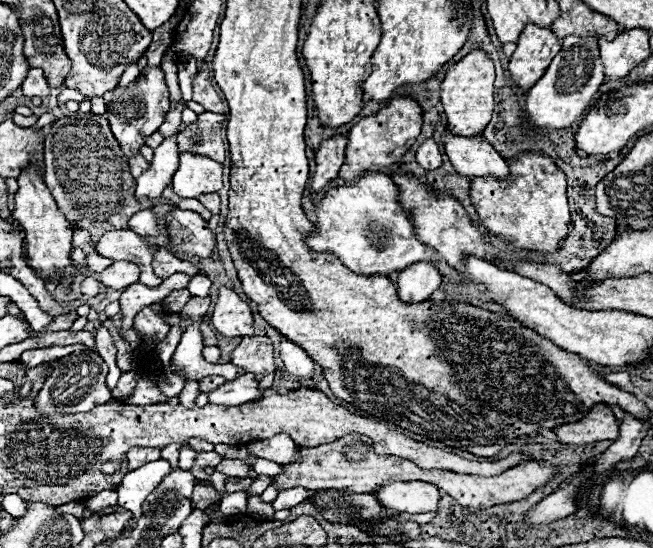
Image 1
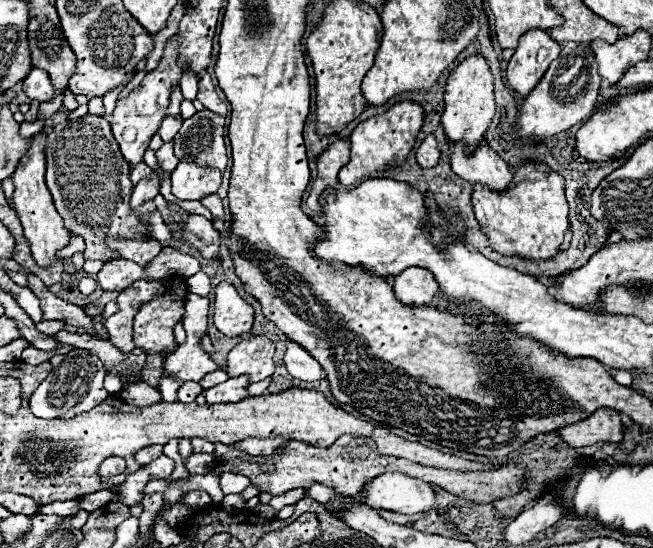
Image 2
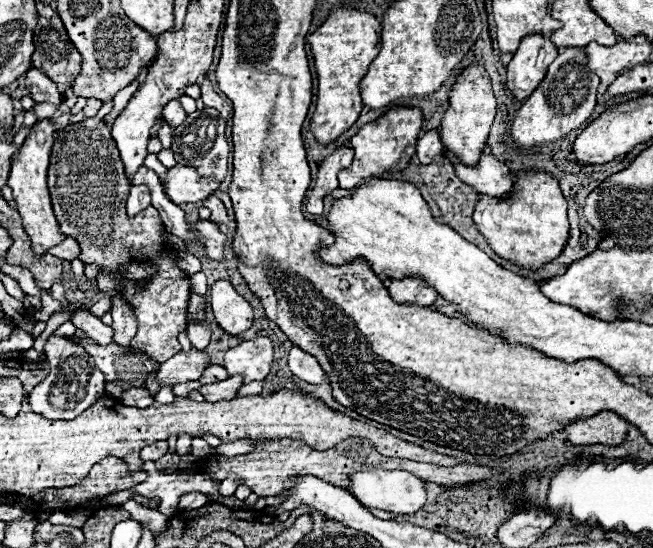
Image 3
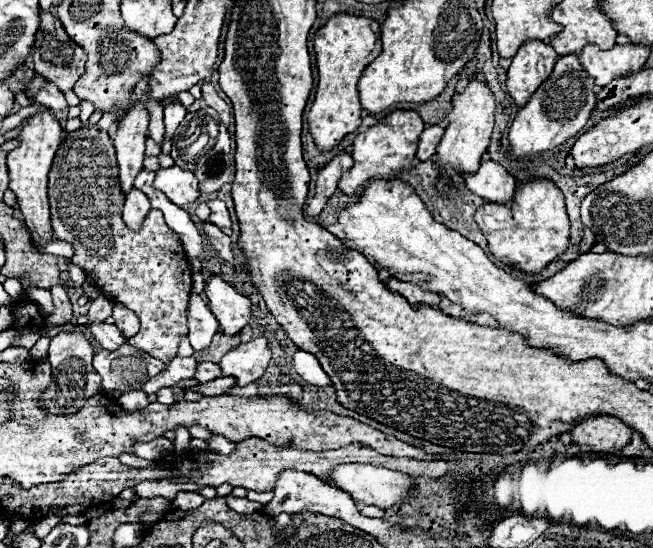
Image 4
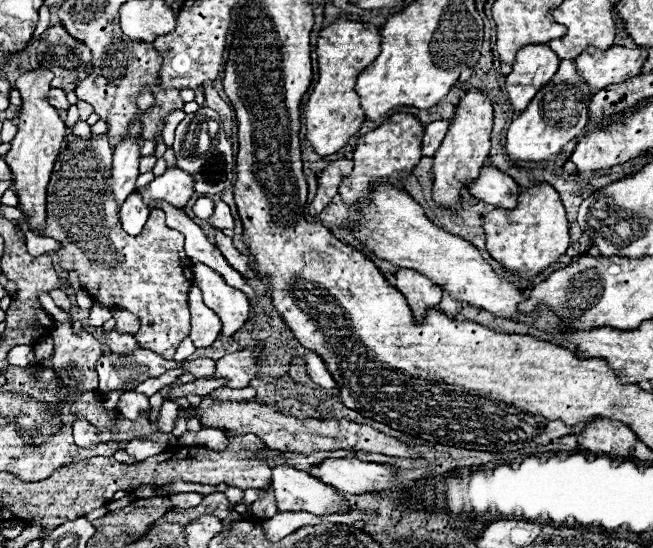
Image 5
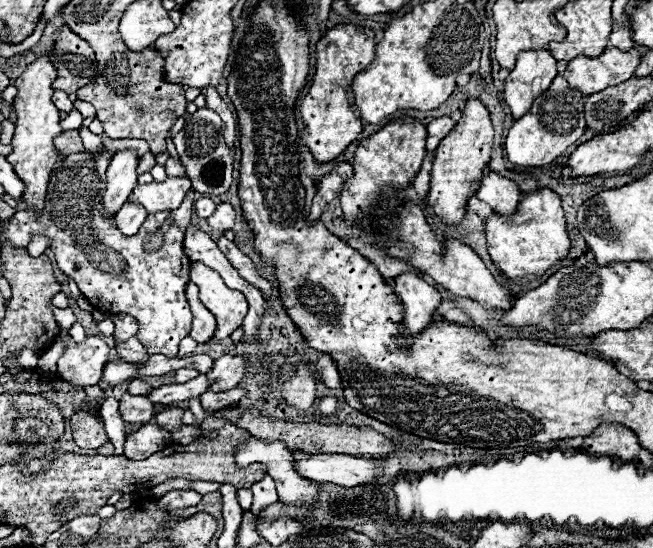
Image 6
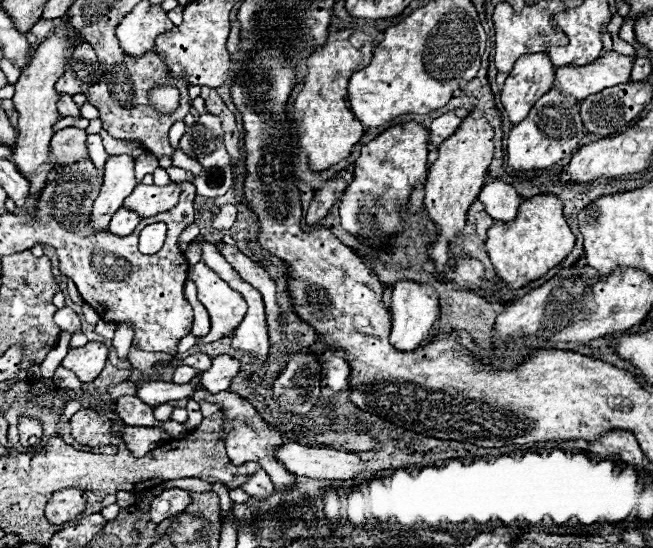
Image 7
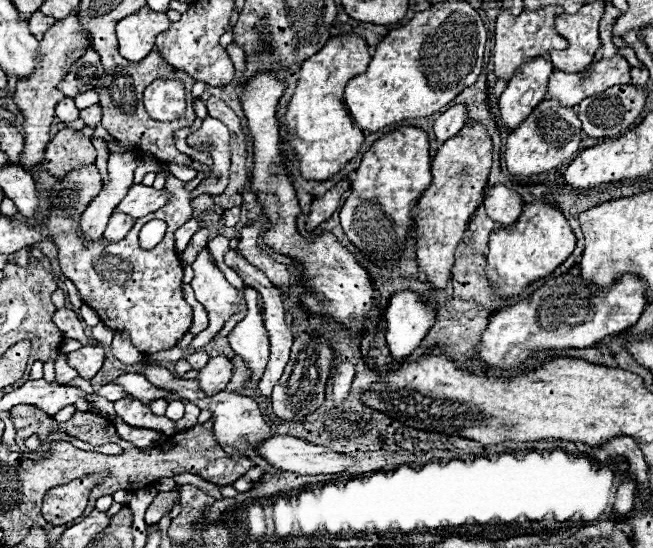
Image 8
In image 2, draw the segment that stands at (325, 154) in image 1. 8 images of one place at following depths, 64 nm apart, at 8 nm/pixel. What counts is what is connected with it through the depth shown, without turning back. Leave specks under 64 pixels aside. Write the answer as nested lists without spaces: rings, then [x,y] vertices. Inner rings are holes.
[[[336,140],[332,142],[320,156],[318,156],[318,176],[312,184],[310,196],[306,200],[308,208],[314,212],[320,212],[320,194],[334,186],[338,182],[338,172],[342,166],[346,166],[350,160],[350,142],[348,140]]]

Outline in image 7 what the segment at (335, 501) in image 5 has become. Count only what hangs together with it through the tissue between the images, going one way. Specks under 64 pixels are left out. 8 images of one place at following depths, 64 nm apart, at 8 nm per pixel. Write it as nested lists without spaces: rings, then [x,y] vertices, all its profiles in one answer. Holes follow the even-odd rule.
[[[196,390],[196,394],[192,396],[192,400],[196,400],[196,402],[202,402],[204,398],[206,398],[208,402],[212,402],[212,404],[220,404],[220,410],[224,412],[226,420],[230,420],[230,422],[234,424],[234,430],[226,436],[226,452],[228,452],[232,464],[240,466],[240,464],[246,464],[246,462],[258,462],[258,464],[268,472],[268,476],[272,478],[276,490],[284,490],[284,492],[294,490],[294,486],[296,486],[296,476],[292,476],[292,474],[290,474],[282,464],[278,464],[278,460],[272,456],[272,452],[274,452],[280,444],[284,444],[280,432],[274,430],[274,428],[270,428],[270,426],[262,420],[262,416],[256,412],[256,408],[254,408],[246,398],[240,398],[240,396],[234,394],[234,392],[228,392],[228,390],[226,390],[226,392],[220,392],[220,394],[212,396],[212,394],[208,394],[206,390]]]

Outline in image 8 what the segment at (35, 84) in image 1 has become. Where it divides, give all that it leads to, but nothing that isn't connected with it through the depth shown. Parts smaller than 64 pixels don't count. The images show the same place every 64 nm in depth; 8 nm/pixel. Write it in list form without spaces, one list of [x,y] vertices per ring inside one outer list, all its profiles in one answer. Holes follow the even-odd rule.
[[[64,98],[56,104],[56,118],[62,120],[62,122],[72,122],[78,118],[78,108],[74,106],[74,100],[72,98]]]

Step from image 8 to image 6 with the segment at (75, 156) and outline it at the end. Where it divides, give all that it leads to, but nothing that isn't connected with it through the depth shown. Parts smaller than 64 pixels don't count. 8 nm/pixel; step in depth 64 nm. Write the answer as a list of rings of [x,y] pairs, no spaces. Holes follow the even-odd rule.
[[[66,130],[66,132],[62,132],[54,142],[56,142],[56,150],[62,156],[68,156],[70,152],[82,152],[84,150],[78,130]]]

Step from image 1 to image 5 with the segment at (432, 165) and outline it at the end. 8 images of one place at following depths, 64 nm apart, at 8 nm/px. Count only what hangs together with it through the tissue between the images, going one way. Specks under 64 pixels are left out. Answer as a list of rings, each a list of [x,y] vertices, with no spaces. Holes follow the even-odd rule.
[[[438,120],[438,122],[430,122],[426,124],[426,132],[422,138],[422,156],[434,156],[440,142],[444,140],[446,132],[448,132],[450,122],[448,120]]]

